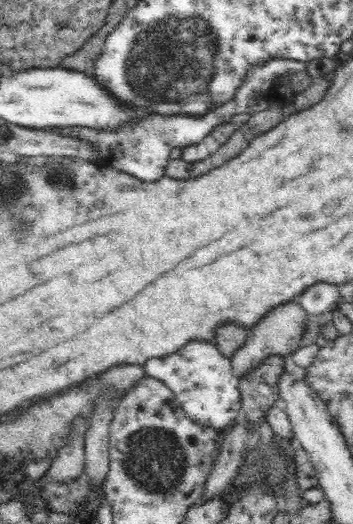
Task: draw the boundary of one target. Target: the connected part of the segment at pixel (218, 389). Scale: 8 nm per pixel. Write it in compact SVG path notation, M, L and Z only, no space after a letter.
M191 339L187 341L179 351L169 353L167 357L151 357L142 365L142 369L146 375L160 379L171 391L175 394L177 401L181 404L181 408L186 413L193 424L197 424L200 429L214 429L215 431L223 432L223 429L237 421L242 417L242 395L240 394L239 374L234 371L233 365L229 358L222 352L221 349L211 340Z

